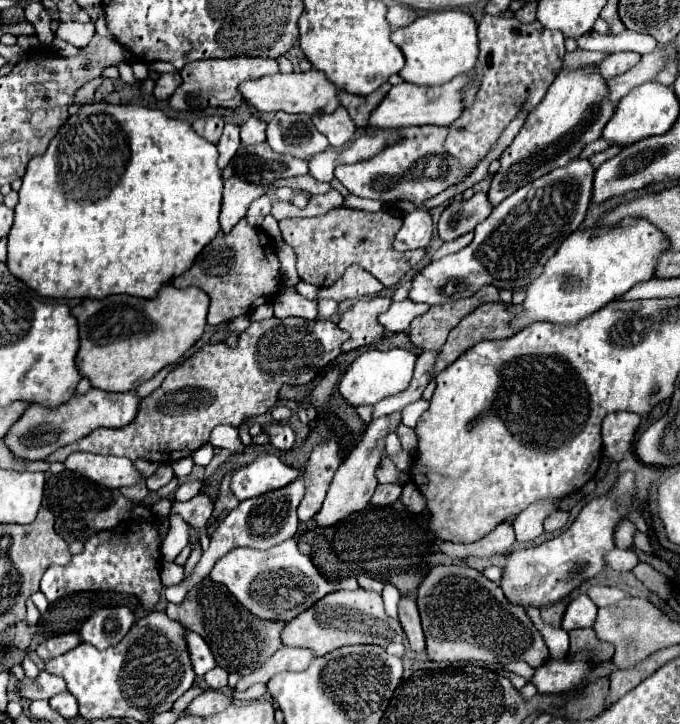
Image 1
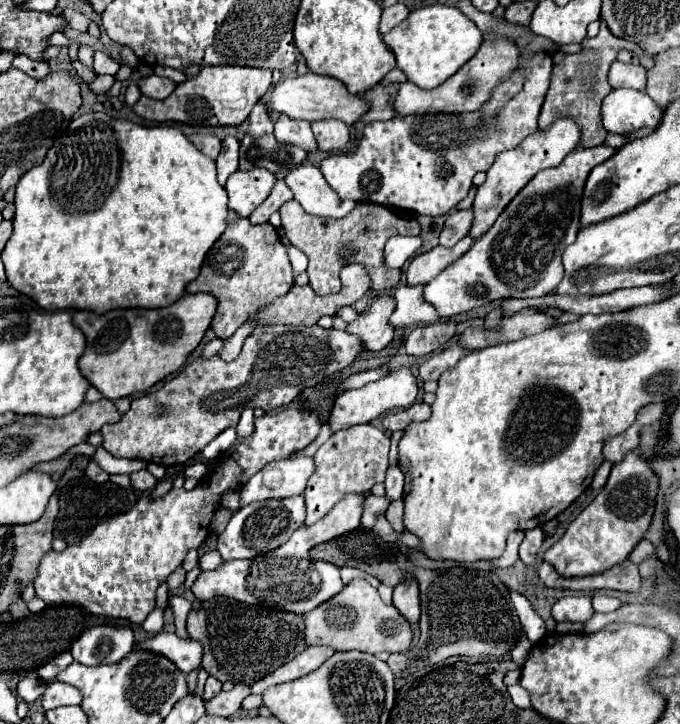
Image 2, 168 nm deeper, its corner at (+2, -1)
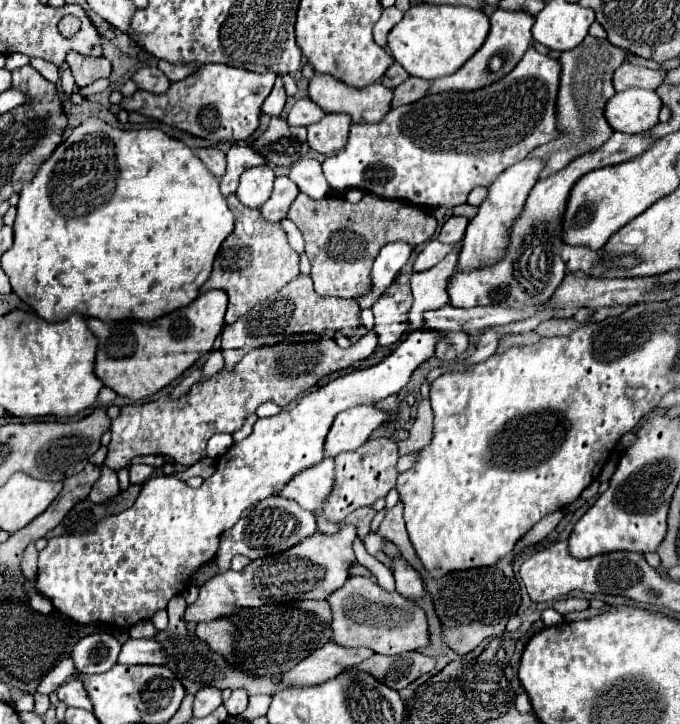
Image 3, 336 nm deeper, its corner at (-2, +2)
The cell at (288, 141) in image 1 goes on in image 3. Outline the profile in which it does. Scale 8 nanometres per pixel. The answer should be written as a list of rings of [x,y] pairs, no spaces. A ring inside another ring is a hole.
[[[308,96],[296,100],[292,112],[288,114],[288,124],[290,126],[310,126],[314,122],[320,122],[324,116],[324,110],[316,106]]]

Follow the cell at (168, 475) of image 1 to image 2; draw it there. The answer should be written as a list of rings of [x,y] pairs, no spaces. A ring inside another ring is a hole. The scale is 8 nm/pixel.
[[[146,469],[144,471],[138,471],[138,473],[132,473],[130,477],[132,477],[134,489],[138,489],[138,491],[150,491],[158,483],[158,479],[154,475],[150,475]]]

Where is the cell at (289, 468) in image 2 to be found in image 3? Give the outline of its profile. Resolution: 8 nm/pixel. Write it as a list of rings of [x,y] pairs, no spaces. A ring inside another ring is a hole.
[[[326,458],[320,464],[294,476],[280,492],[280,496],[296,500],[302,508],[316,512],[328,500],[334,482],[334,460]]]

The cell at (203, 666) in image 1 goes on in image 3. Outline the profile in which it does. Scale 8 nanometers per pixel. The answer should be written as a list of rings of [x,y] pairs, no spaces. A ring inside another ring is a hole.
[[[130,638],[120,650],[120,664],[136,666],[136,664],[164,664],[166,654],[156,640],[134,640]]]

